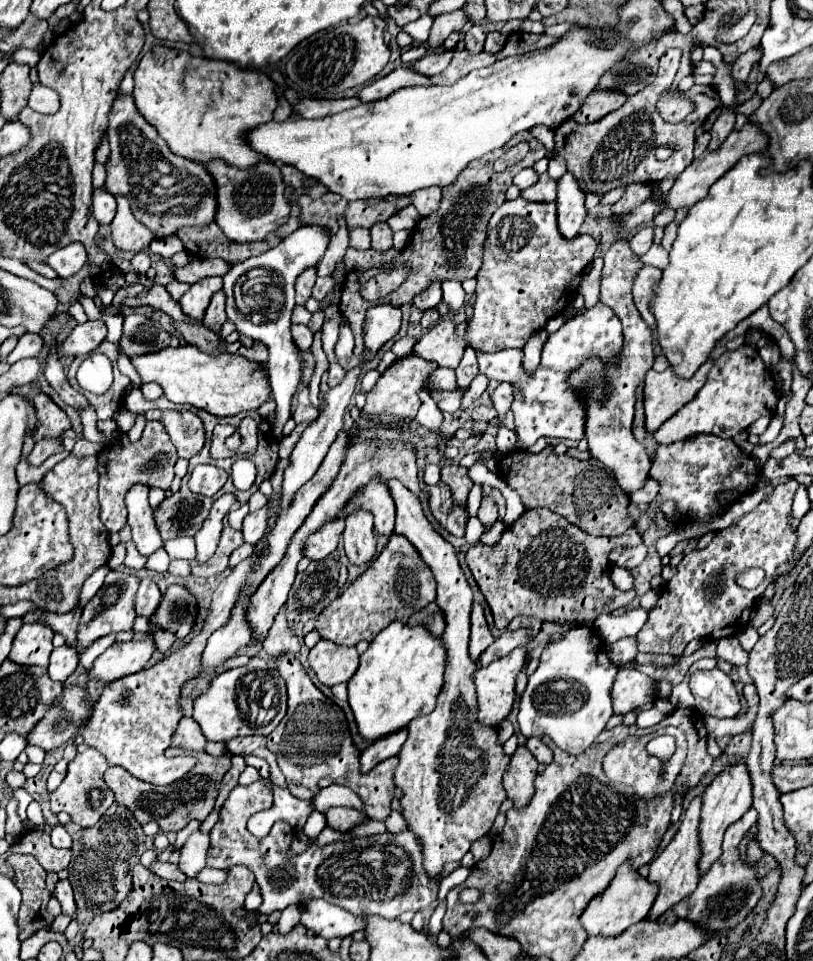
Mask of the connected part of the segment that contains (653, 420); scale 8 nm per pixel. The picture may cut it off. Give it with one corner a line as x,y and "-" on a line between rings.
712,359
700,367
692,379
680,381
672,369
666,369
662,373
650,369
646,373
646,385
644,385
644,427
648,433
654,433
666,419
670,419
676,411
680,411
688,401
694,399
694,395
700,391
700,387
706,381
706,375
712,367

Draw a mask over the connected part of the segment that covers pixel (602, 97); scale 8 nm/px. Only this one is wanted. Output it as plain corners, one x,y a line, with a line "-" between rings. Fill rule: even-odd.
594,91
586,97
586,101
580,105
580,109
572,115
572,119
576,123
592,123
592,121
600,121
604,115
608,115
610,111
616,111
616,107
624,105
624,97
622,93
608,93
608,91

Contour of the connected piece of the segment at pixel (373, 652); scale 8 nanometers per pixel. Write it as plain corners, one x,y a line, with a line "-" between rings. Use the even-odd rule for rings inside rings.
404,623
388,625
370,643
368,651
360,655
360,667
348,681
348,703
354,711
360,737
366,743
376,741
376,745
368,745
368,751
362,751
360,773
368,773
378,763
396,757
408,737
404,727
408,727
414,717
432,713
444,677
444,661
440,639
432,637
422,625
408,627
-
390,733
394,735
386,737
-
382,737
384,741
378,741

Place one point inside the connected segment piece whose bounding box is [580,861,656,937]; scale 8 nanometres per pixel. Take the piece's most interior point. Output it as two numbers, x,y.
626,901

